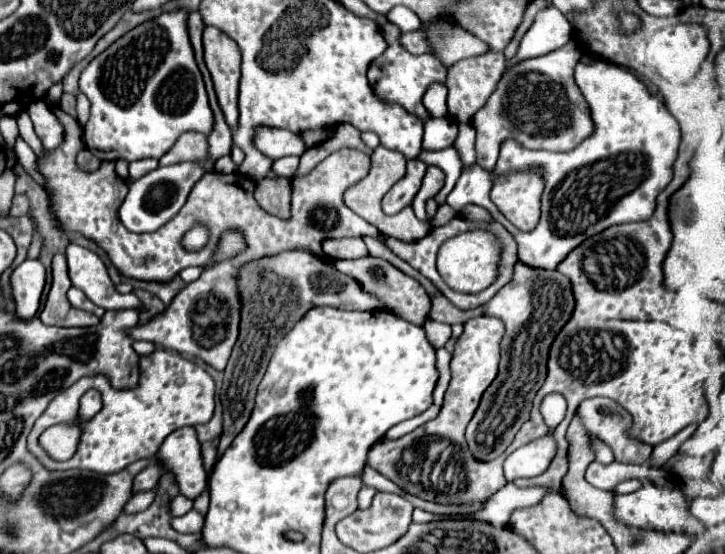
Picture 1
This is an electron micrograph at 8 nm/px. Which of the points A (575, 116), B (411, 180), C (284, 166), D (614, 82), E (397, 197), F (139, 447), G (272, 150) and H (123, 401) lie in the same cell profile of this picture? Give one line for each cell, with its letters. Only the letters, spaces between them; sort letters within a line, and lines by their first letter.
A
B E
C
D
F H
G

